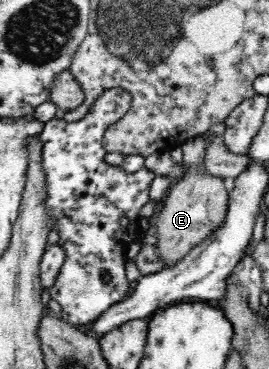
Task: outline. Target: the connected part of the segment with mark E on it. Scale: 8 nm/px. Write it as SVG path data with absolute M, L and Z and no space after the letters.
M198 134L187 139L180 146L183 158L180 163L184 167L182 178L174 180L168 189L168 196L158 214L156 236L157 253L165 260L168 267L182 260L200 242L210 237L210 234L224 222L228 208L229 190L221 176L212 176L203 168L203 162L209 147L210 139L206 134Z

